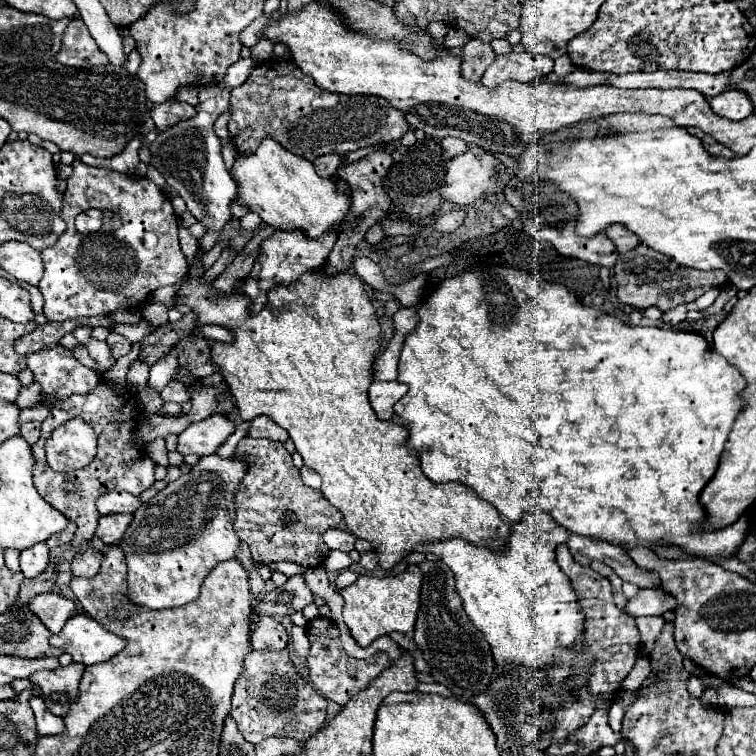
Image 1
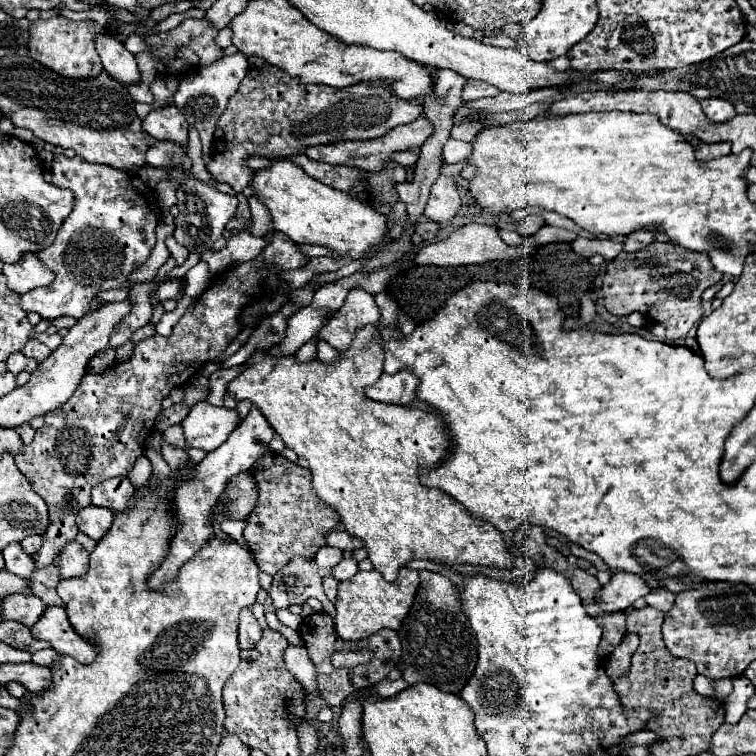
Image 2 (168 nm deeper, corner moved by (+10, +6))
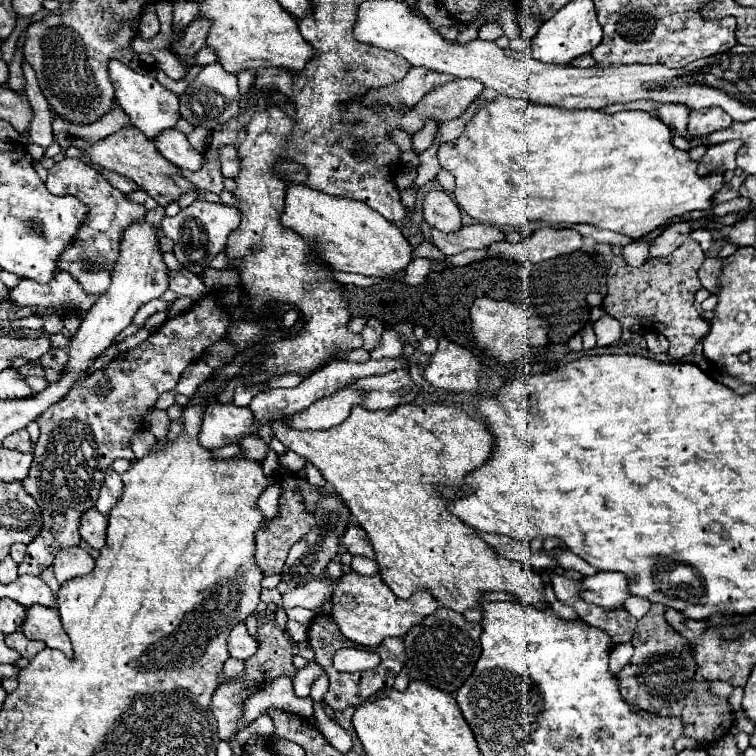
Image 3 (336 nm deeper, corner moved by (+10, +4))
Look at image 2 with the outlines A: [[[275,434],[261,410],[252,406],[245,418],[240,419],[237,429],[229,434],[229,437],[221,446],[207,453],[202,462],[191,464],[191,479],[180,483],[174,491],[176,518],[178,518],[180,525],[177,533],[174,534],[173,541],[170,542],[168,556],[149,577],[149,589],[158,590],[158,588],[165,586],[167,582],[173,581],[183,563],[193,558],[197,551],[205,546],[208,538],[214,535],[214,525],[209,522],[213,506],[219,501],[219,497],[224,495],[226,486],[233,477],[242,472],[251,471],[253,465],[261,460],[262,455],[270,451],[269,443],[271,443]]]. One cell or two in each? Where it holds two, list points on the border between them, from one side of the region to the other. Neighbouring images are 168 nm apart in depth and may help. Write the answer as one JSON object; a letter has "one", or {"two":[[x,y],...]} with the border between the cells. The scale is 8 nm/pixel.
{"A":"one"}

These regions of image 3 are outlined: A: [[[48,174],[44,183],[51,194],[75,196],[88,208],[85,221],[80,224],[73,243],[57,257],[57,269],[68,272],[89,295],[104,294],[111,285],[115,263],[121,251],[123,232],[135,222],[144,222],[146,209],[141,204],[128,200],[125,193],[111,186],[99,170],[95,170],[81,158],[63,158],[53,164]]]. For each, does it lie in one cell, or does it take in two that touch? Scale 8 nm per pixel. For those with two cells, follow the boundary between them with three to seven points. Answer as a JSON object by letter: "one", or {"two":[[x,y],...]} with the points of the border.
{"A":"one"}

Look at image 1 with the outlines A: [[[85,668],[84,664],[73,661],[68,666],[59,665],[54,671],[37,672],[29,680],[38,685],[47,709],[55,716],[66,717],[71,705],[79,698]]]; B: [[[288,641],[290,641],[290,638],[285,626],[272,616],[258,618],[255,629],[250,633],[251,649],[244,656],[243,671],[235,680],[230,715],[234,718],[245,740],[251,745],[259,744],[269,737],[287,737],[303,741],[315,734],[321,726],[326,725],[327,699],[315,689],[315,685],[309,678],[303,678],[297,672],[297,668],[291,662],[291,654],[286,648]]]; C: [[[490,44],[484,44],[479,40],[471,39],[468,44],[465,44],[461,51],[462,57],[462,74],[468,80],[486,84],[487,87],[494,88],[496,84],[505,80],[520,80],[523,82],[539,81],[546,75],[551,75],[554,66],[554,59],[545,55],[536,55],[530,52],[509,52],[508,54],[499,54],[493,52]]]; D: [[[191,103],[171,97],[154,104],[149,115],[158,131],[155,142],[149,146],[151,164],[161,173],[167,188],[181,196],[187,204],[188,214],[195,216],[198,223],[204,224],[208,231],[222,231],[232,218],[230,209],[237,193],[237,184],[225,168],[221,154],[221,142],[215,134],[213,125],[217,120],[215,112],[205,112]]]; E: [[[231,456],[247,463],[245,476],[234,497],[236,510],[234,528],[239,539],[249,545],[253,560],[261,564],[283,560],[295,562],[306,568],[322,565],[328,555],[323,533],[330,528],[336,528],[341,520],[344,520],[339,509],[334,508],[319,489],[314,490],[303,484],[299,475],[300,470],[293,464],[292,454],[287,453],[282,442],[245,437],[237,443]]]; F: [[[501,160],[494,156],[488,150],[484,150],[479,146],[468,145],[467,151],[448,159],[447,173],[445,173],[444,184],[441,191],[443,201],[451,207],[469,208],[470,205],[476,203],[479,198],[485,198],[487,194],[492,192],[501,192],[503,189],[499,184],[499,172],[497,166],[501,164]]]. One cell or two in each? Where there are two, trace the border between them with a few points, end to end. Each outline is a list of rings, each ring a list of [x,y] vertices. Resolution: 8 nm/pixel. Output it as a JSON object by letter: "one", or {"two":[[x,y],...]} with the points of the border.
{"A":"one","B":{"two":[[285,647],[277,650],[251,648]]},"C":{"two":[[497,55],[483,72],[480,80]]},"D":{"two":[[196,113],[185,119],[179,119],[158,131]]},"E":"one","F":"one"}

